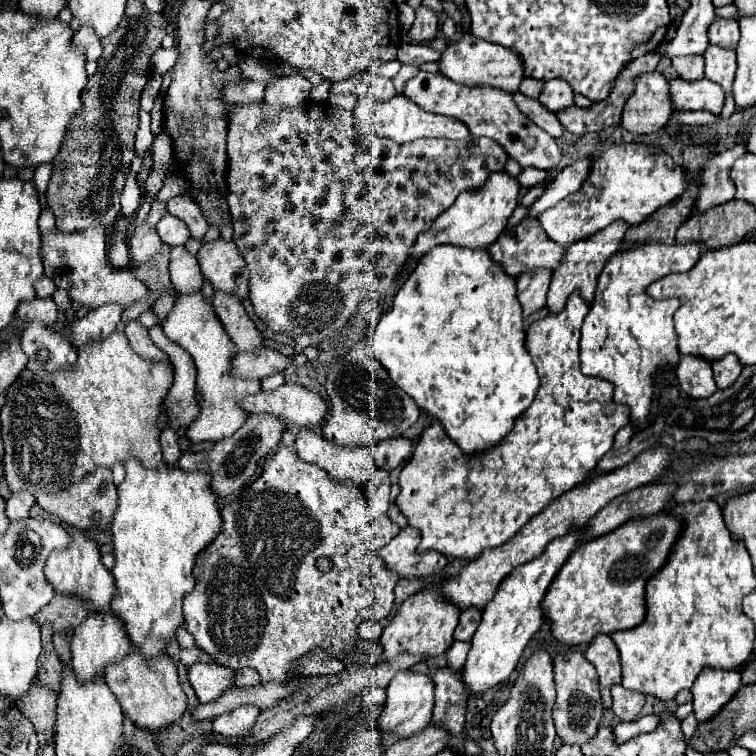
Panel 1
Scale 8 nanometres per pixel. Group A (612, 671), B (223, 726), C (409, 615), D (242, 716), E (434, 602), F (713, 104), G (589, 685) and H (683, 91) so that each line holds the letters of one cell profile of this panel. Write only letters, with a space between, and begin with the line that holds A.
A
B D
C E
F H
G

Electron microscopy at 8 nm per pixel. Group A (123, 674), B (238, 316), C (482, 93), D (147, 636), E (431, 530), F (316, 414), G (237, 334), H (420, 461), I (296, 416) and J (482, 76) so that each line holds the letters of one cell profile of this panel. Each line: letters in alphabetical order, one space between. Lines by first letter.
A
B G
C
D
E H
F I
J

